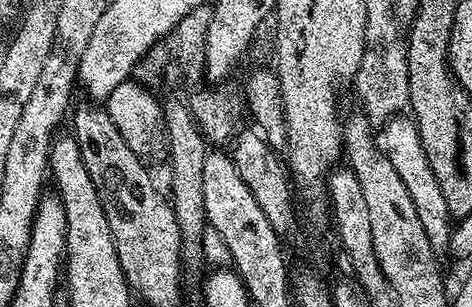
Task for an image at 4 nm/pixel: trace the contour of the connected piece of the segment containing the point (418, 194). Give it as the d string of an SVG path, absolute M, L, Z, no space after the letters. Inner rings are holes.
M396 116L383 125L382 131L384 131L382 138L380 134L382 151L391 161L392 168L400 175L404 186L408 188L408 194L416 206L420 224L427 235L428 244L431 244L436 252L445 251L450 245L453 230L452 220L440 186L436 183L435 174L431 170L431 165L428 164L427 154L423 150L423 142L419 138L417 126L407 117L404 119L404 116Z

